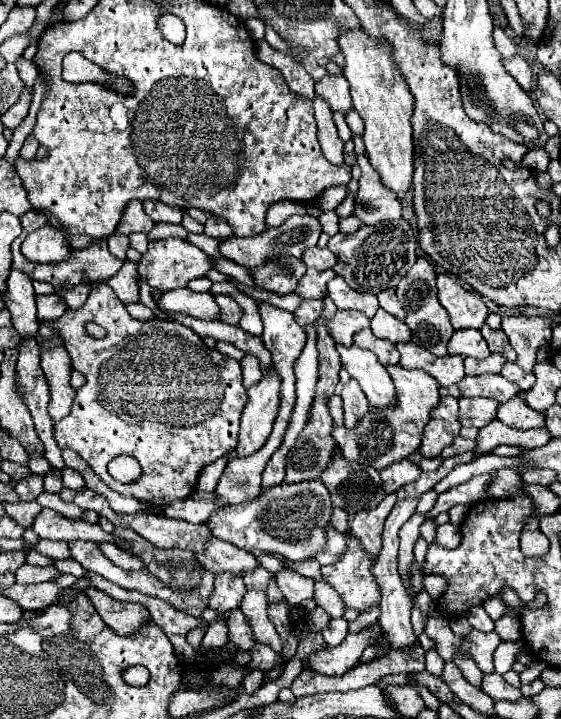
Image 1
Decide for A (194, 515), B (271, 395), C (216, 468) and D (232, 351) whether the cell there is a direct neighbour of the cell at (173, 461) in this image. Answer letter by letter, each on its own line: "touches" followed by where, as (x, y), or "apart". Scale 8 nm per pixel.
A: touches (176, 500)
B: touches (239, 422)
C: touches (208, 464)
D: touches (224, 354)

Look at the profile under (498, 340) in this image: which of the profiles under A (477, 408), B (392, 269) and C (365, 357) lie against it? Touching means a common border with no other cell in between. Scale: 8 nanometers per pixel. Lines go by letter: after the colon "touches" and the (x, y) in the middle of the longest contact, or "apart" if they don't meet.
A: apart
B: apart
C: apart

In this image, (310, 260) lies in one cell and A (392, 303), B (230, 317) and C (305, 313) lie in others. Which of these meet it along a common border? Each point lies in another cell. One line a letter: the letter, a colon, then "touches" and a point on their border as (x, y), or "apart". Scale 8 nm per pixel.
A: apart
B: apart
C: apart

